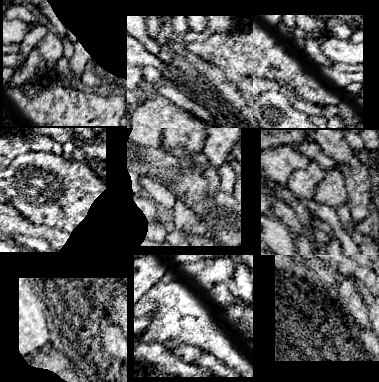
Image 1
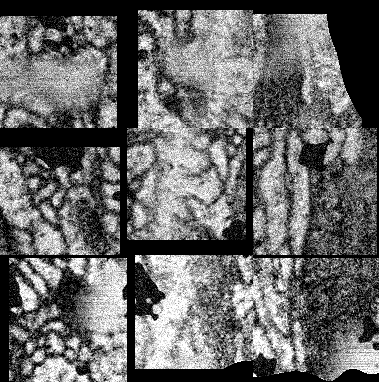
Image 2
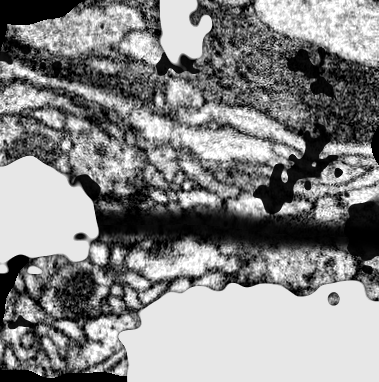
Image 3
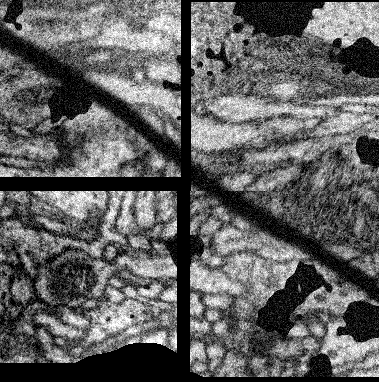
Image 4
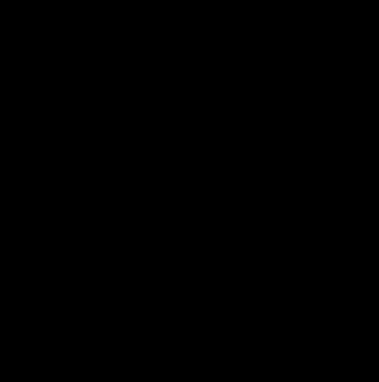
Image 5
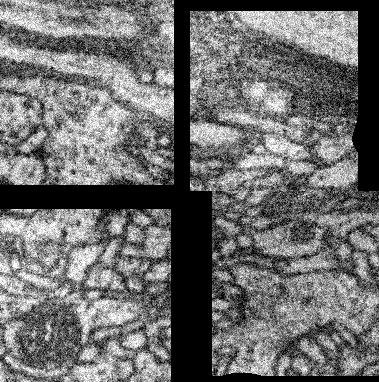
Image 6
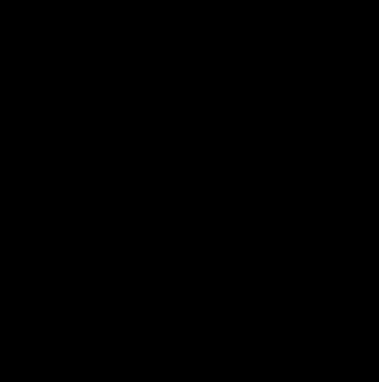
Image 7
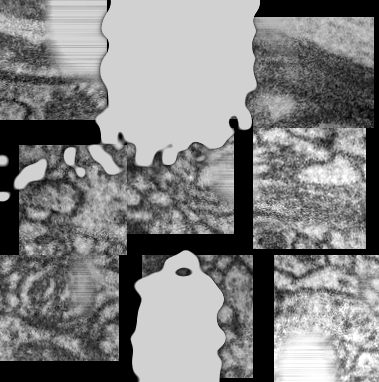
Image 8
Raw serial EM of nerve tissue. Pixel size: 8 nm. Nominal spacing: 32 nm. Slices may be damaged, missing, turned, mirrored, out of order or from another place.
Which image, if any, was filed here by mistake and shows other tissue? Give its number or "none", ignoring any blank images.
none

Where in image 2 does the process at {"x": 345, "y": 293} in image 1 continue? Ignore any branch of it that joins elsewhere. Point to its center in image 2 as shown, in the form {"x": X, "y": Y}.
{"x": 281, "y": 280}

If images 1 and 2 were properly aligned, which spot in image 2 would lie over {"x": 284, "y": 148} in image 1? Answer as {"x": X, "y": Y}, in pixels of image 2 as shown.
{"x": 195, "y": 228}

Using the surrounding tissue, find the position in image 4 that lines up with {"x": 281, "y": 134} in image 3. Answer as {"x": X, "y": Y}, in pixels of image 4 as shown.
{"x": 272, "y": 107}

